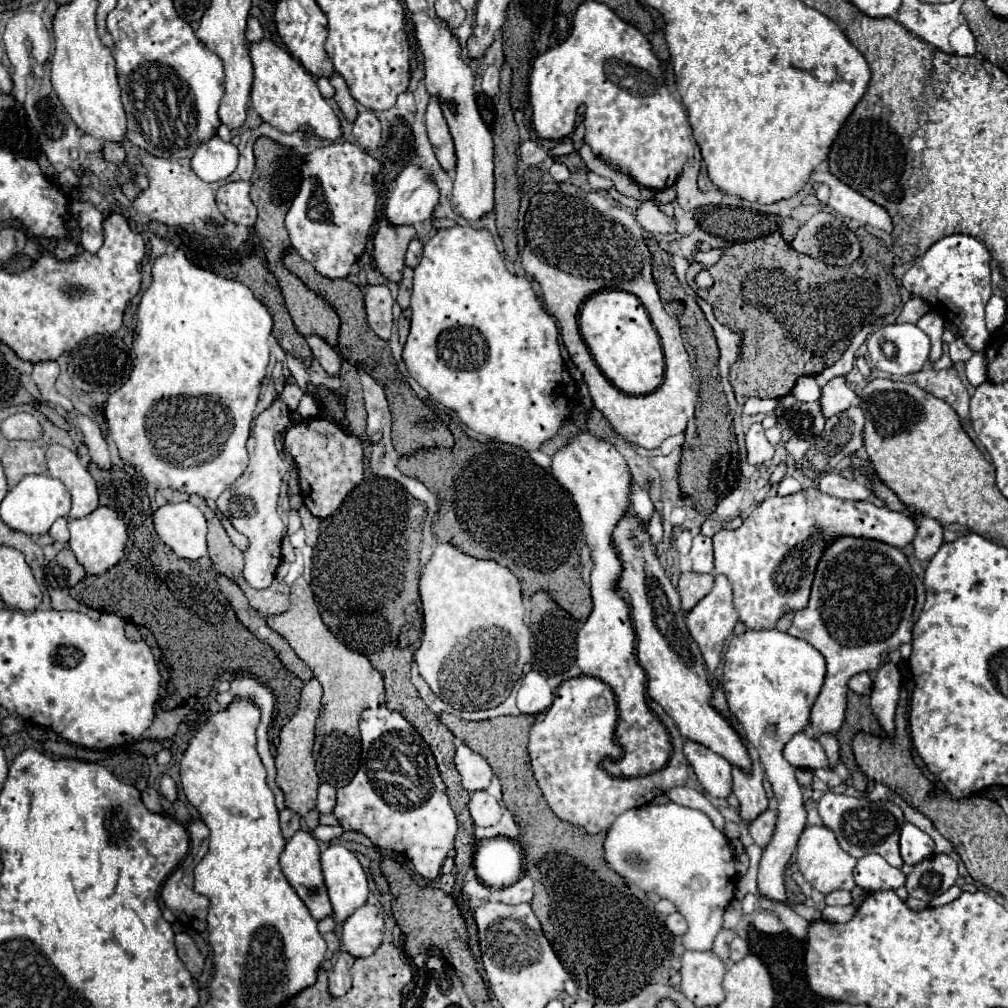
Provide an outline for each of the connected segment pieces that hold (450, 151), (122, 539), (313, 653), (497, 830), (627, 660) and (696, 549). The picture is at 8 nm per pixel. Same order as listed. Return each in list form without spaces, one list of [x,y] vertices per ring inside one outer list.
[[[430,96],[430,104],[426,110],[426,128],[428,128],[428,138],[434,146],[436,158],[442,164],[442,168],[454,170],[454,166],[456,166],[454,144],[452,144],[448,124],[444,120],[444,112],[440,108],[440,100],[436,100],[436,96]]]
[[[100,506],[92,514],[80,520],[68,520],[68,530],[70,530],[70,542],[68,548],[74,552],[76,560],[80,560],[80,566],[86,570],[86,574],[102,576],[110,568],[118,564],[118,560],[124,556],[124,546],[126,546],[126,524],[118,516],[116,510]]]
[[[302,577],[298,580],[290,586],[292,606],[284,614],[268,616],[266,624],[288,640],[292,650],[312,670],[314,678],[320,680],[324,688],[322,710],[316,720],[316,770],[320,774],[320,782],[342,788],[354,778],[360,766],[360,714],[366,708],[384,702],[384,682],[364,654],[344,646],[324,626],[318,614],[318,606],[312,598],[311,587]]]
[[[504,810],[498,824],[494,824],[490,828],[476,828],[476,838],[478,840],[496,838],[496,836],[506,836],[506,838],[514,838],[514,840],[518,840],[518,836],[520,836],[518,824],[514,822],[514,818],[512,818],[512,814],[508,810]]]
[[[582,430],[576,436],[572,436],[568,440],[568,444],[562,446],[552,456],[552,474],[572,494],[572,500],[574,500],[574,504],[578,508],[578,514],[580,514],[580,520],[584,524],[584,534],[586,534],[586,542],[588,542],[588,548],[590,548],[590,558],[594,562],[592,574],[590,574],[594,610],[588,616],[588,620],[584,622],[584,626],[578,630],[578,636],[576,636],[576,664],[586,676],[594,676],[594,678],[602,680],[604,684],[608,684],[614,690],[616,700],[618,700],[616,740],[624,750],[622,750],[622,756],[618,760],[614,760],[612,764],[602,764],[602,768],[610,776],[616,776],[616,778],[648,776],[648,774],[660,770],[668,762],[672,746],[670,746],[670,736],[668,736],[666,728],[662,726],[662,722],[656,718],[656,714],[646,704],[646,698],[644,698],[646,676],[644,676],[644,670],[640,668],[640,664],[638,664],[638,660],[634,656],[634,638],[636,636],[634,636],[634,628],[632,628],[632,622],[630,622],[630,616],[628,616],[628,606],[620,598],[620,594],[614,590],[614,584],[616,584],[616,580],[620,576],[622,566],[620,566],[620,560],[616,556],[614,546],[610,544],[610,534],[612,534],[616,522],[620,520],[620,516],[630,506],[630,498],[628,498],[628,492],[630,492],[630,470],[628,470],[626,460],[622,458],[622,454],[610,442],[606,442],[602,438],[596,438],[594,434]]]
[[[698,534],[692,542],[692,548],[690,548],[690,560],[694,564],[694,572],[700,572],[700,574],[710,574],[714,564],[712,564],[712,540],[704,534]]]

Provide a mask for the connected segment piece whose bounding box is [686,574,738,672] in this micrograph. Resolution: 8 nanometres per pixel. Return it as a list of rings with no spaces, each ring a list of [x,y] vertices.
[[[718,574],[714,578],[714,588],[708,596],[704,596],[692,610],[690,614],[686,614],[686,626],[692,634],[692,638],[696,640],[704,660],[706,660],[706,668],[708,672],[714,672],[718,662],[720,662],[720,652],[722,652],[722,644],[724,640],[732,634],[734,626],[738,622],[738,612],[734,608],[734,602],[732,602],[732,582],[728,580],[728,576],[722,576]]]

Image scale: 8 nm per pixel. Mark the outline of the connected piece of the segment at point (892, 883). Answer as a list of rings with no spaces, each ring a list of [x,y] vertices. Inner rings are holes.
[[[866,854],[854,868],[854,880],[864,892],[878,892],[900,888],[906,876],[900,868],[890,866],[880,854]]]

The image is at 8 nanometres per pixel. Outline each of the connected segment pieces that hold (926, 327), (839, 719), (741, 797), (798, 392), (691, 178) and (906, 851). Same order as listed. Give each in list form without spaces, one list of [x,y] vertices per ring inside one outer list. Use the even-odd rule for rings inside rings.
[[[930,310],[928,314],[924,314],[918,322],[916,322],[916,326],[920,328],[920,330],[924,330],[926,334],[928,334],[928,338],[930,338],[930,342],[932,342],[932,350],[930,350],[930,360],[938,360],[940,358],[940,354],[942,354],[942,332],[944,332],[944,320],[934,312],[934,310]]]
[[[838,536],[836,540],[832,540],[832,544],[824,548],[820,556],[820,564],[816,568],[810,602],[806,608],[794,612],[792,626],[788,628],[790,636],[810,642],[826,660],[826,678],[822,684],[822,692],[818,694],[810,714],[810,726],[816,732],[834,734],[842,726],[848,680],[854,674],[878,670],[886,660],[886,654],[900,648],[902,642],[906,644],[912,640],[910,622],[912,622],[914,602],[916,602],[916,594],[912,584],[912,568],[908,564],[906,554],[900,548],[894,548],[878,540],[864,540],[856,536]]]
[[[752,758],[750,774],[740,770],[738,766],[732,766],[732,778],[732,794],[740,802],[740,816],[744,822],[750,822],[768,808],[768,798],[762,786],[764,768],[756,758]]]
[[[802,376],[792,388],[792,396],[796,396],[802,402],[816,402],[820,396],[820,386],[812,376]]]
[[[692,158],[692,160],[686,162],[682,174],[678,176],[678,180],[674,184],[674,190],[678,192],[678,204],[684,210],[694,210],[694,208],[700,208],[700,206],[706,206],[706,204],[720,204],[722,202],[724,194],[719,190],[700,194],[698,182],[696,182],[698,172],[700,172],[700,162],[696,158]]]
[[[906,822],[900,832],[900,852],[906,864],[918,864],[934,854],[934,840],[914,824]]]

